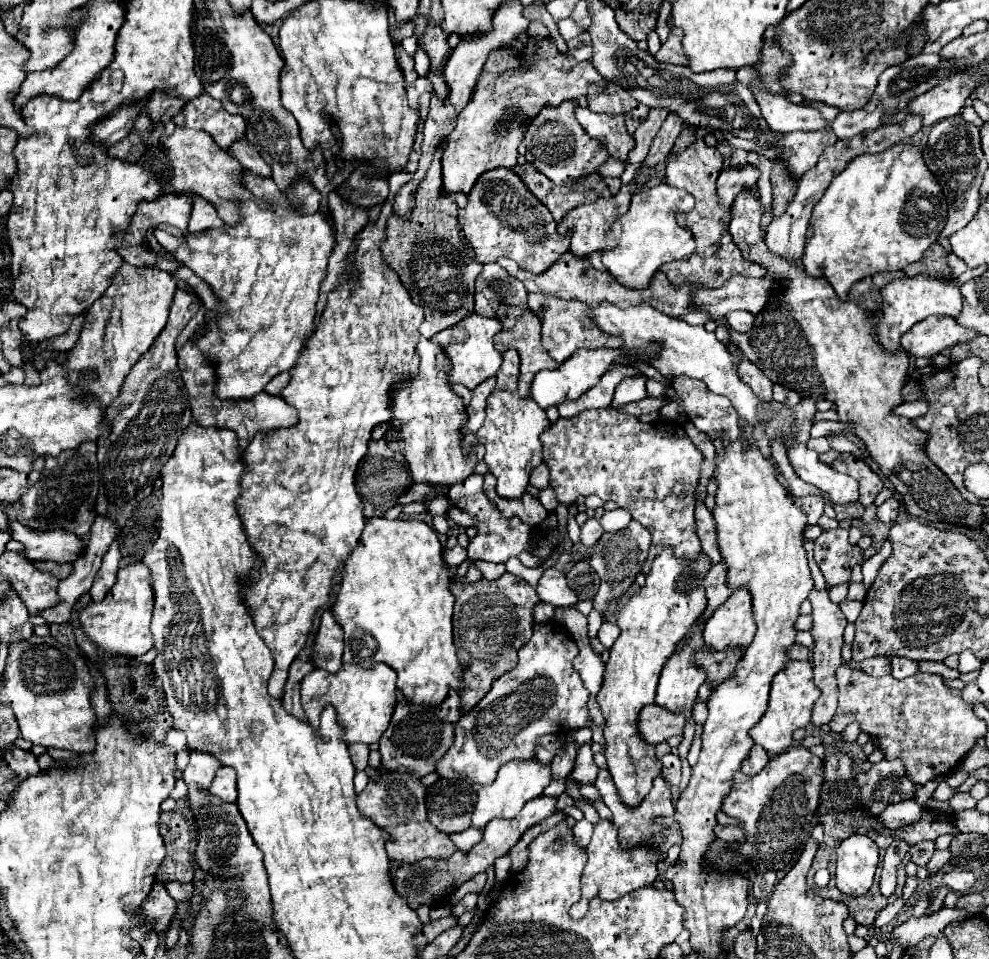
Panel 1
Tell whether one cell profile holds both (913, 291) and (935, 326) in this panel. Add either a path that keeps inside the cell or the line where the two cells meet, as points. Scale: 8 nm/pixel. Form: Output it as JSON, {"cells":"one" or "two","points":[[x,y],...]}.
{"cells":"two","points":[[900,349],[902,335],[914,325],[925,321],[929,316],[943,315],[954,317]]}

